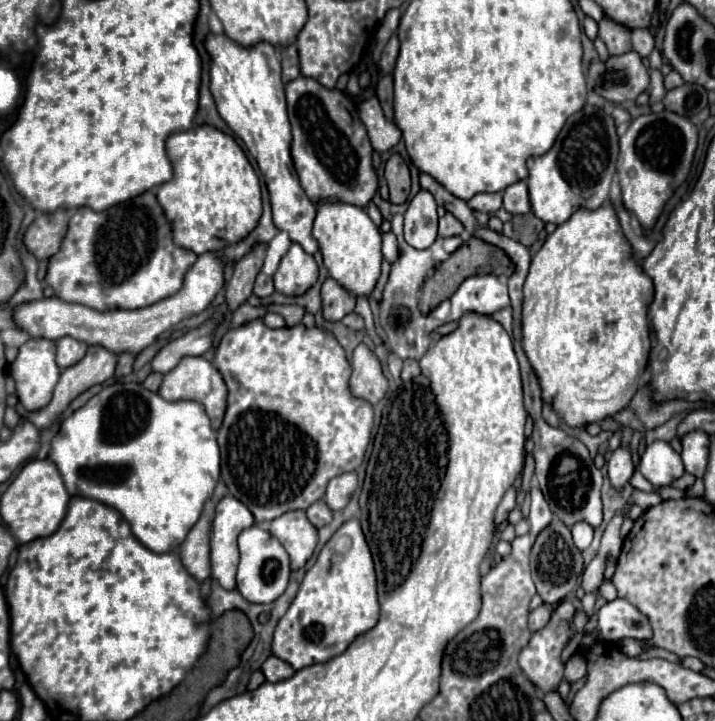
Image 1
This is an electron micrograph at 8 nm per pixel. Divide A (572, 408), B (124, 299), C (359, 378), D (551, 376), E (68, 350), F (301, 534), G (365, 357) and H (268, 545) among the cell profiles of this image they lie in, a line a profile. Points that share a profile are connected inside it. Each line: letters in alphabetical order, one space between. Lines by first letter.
A D
B
C G
E
F
H

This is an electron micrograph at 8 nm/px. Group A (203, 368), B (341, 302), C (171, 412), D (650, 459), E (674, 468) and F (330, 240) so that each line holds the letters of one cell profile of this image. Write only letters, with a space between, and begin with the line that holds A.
A
B
C
D E
F

